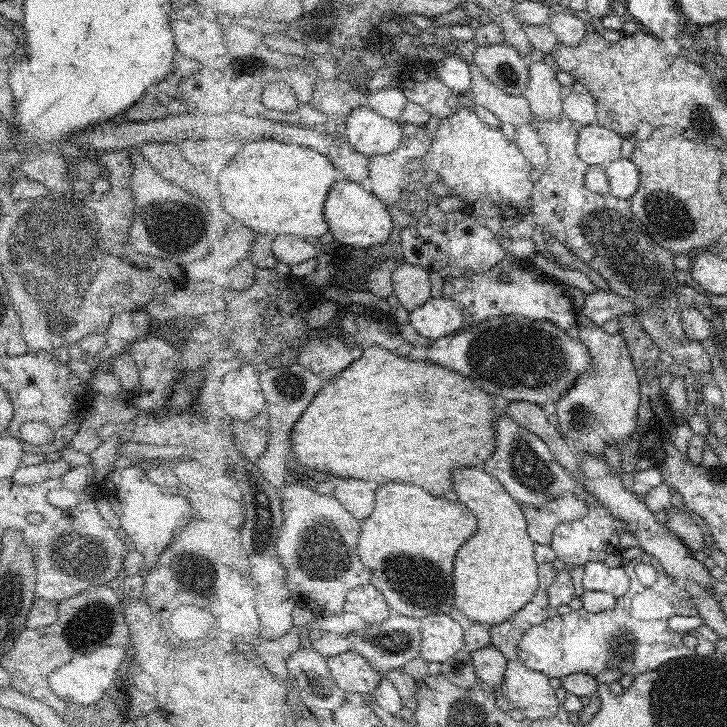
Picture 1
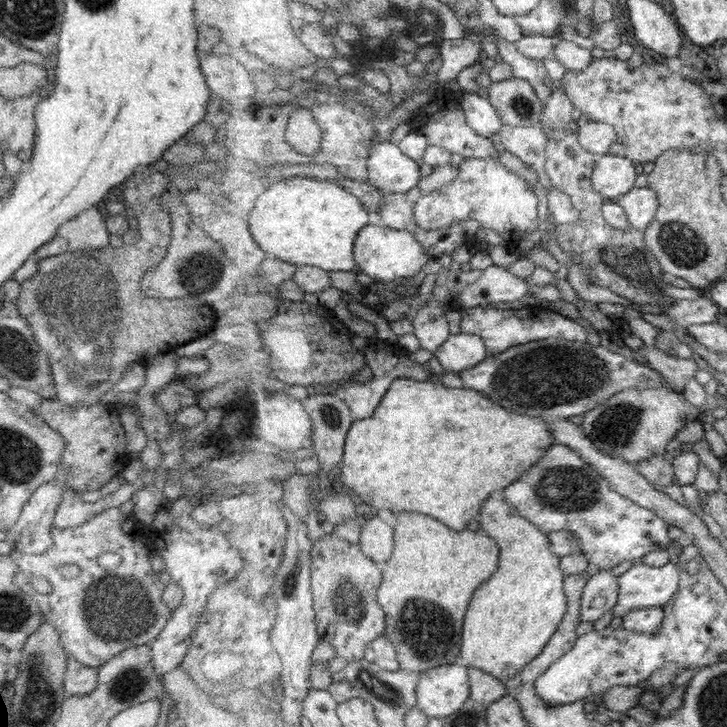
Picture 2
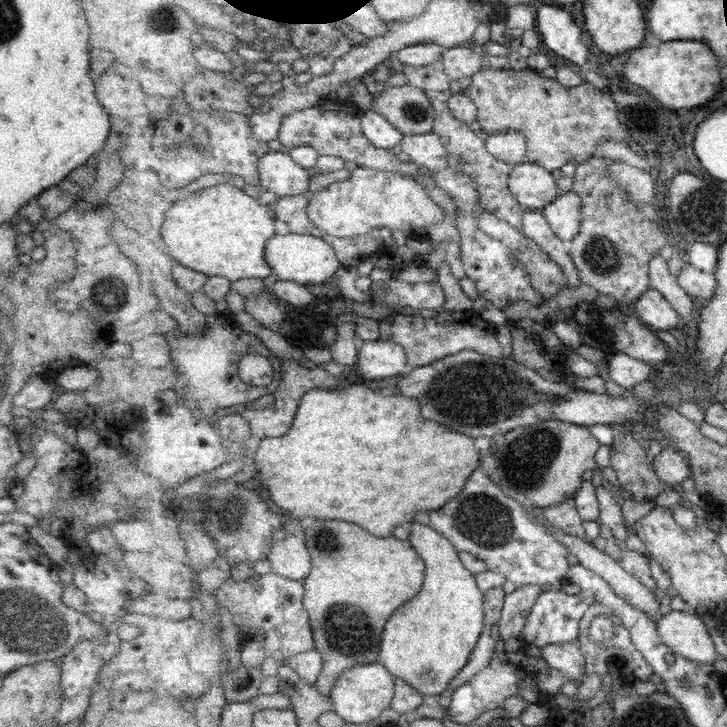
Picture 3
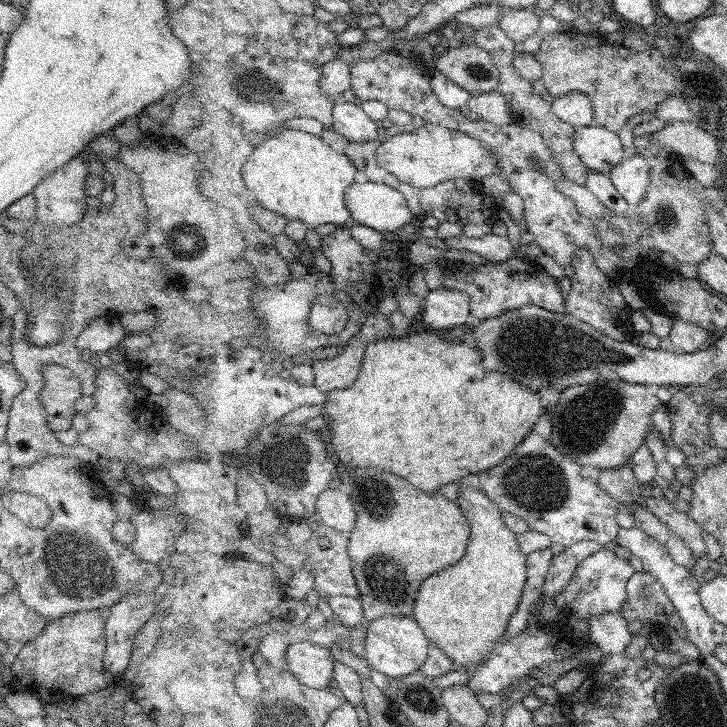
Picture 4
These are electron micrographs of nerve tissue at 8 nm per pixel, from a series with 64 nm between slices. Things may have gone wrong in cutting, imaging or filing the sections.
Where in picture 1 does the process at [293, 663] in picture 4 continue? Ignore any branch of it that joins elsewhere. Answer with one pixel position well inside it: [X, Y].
[354, 675]

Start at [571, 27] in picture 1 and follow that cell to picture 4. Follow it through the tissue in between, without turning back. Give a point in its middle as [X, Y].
[520, 26]

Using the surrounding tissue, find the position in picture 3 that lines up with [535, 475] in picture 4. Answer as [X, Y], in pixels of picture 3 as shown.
[484, 515]

